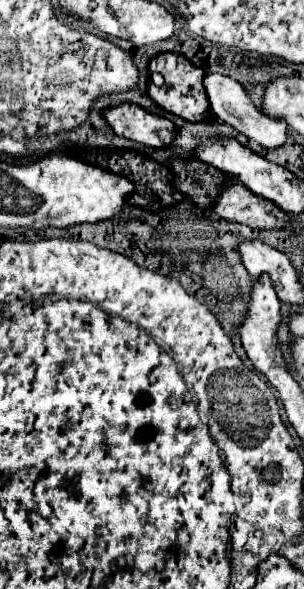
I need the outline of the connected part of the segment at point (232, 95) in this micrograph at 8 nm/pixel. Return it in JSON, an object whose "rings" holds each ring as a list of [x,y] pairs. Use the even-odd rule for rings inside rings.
{"rings":[[[206,74],[204,88],[206,88],[208,100],[210,100],[210,110],[214,112],[216,118],[234,126],[238,132],[242,132],[250,140],[256,140],[260,146],[264,146],[268,150],[274,150],[274,148],[280,148],[286,144],[286,134],[288,134],[286,120],[272,118],[272,116],[264,114],[262,108],[256,108],[254,102],[250,100],[248,92],[244,90],[244,86],[238,80],[230,78],[230,76],[222,76],[222,74]]]}

